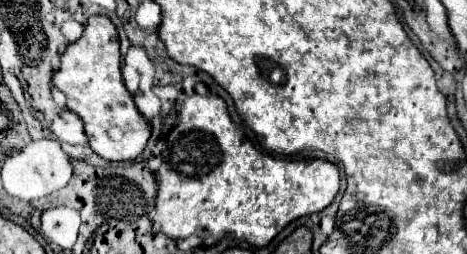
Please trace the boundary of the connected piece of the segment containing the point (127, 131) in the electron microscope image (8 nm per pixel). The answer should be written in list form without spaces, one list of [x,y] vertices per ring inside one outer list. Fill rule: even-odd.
[[[108,16],[88,18],[84,34],[68,44],[68,50],[62,56],[62,66],[54,76],[54,86],[66,94],[66,106],[84,120],[90,148],[96,154],[110,162],[134,160],[142,154],[150,138],[150,124],[138,112],[132,94],[124,86],[118,32]]]

